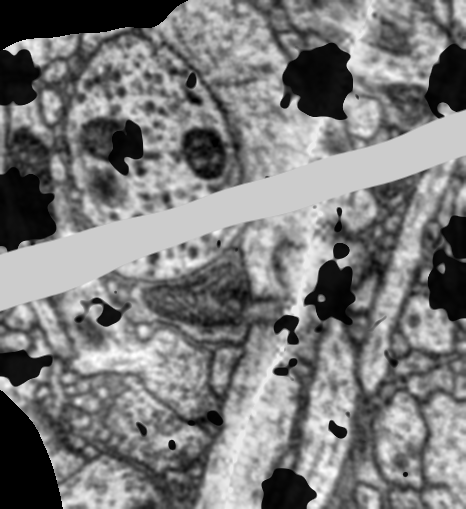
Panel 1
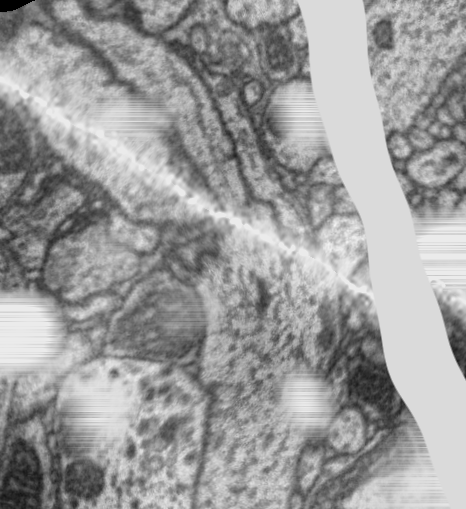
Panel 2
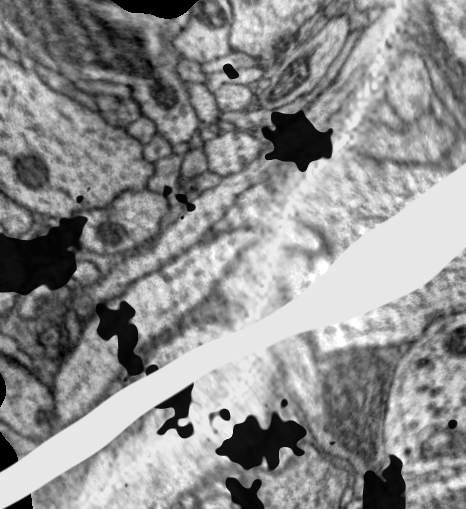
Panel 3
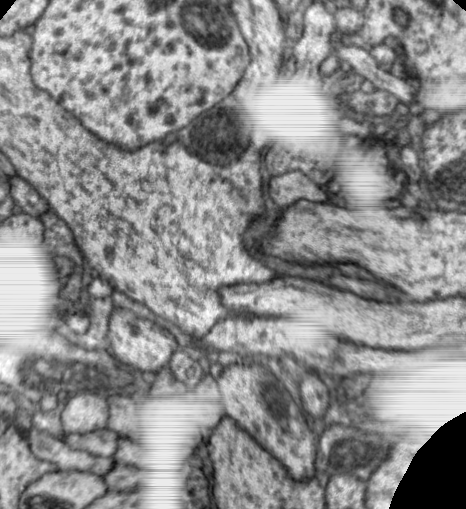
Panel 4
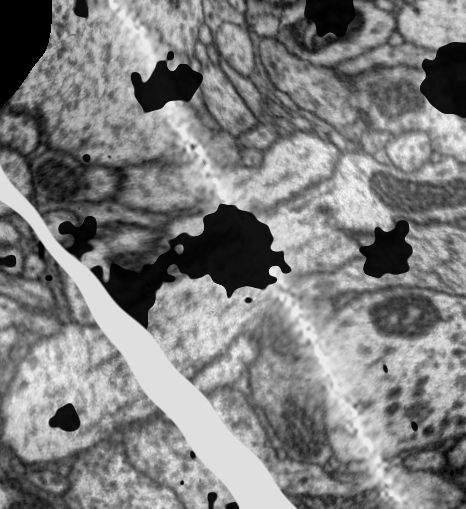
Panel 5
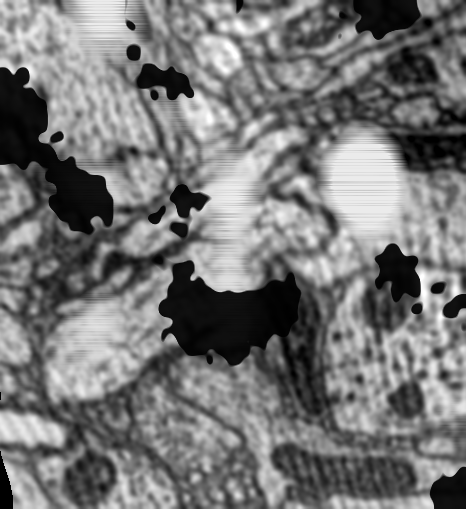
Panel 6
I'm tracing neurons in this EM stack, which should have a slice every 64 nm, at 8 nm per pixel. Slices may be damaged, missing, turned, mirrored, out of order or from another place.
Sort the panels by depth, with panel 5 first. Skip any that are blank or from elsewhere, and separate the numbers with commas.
5, 6, 1, 3, 2, 4

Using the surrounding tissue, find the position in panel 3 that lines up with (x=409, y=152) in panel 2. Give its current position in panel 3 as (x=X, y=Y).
(x=158, y=144)

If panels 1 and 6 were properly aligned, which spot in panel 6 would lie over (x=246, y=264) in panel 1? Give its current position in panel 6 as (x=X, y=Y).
(x=313, y=286)

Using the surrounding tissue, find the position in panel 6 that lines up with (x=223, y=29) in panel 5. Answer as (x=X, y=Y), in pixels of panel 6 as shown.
(x=200, y=41)

